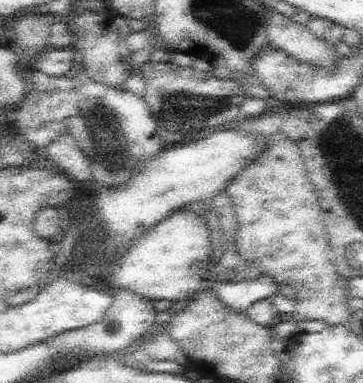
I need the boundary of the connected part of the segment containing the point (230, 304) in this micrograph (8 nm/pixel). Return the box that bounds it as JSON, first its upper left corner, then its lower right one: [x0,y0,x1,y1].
[218,276,279,313]

